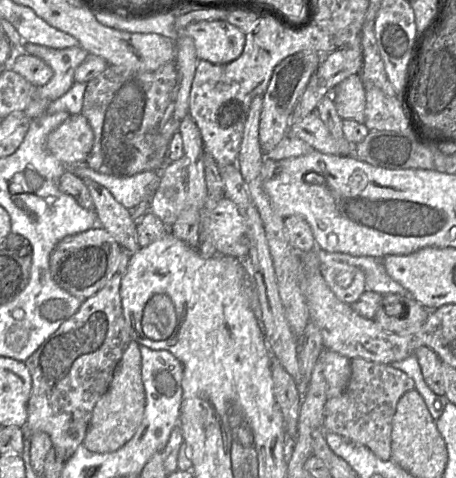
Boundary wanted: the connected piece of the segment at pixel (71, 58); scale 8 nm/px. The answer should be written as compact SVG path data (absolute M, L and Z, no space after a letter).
M24 42L23 51L44 60L53 70L49 82L36 89L36 99L50 102L64 95L74 84L76 68L89 53L81 46L55 49L43 45Z

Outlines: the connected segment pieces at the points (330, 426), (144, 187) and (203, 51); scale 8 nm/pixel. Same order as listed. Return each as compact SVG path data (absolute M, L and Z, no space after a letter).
M363 358L351 359L350 363L351 377L346 389L339 396L328 398L324 405L323 427L325 431L365 446L381 460L391 460L392 421L397 403L406 392L415 388L415 383L392 365Z
M87 165L67 167L81 179L91 179L106 188L114 199L128 210L144 199L150 199L160 181L160 172L144 171L129 177L115 177L99 173Z
M226 20L192 23L179 30L179 34L193 40L198 60L218 65L237 59L245 44L245 32Z

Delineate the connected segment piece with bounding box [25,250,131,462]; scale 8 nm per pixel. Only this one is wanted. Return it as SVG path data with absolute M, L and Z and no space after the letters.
M122 250L117 266L106 284L94 295L84 300L78 311L63 322L25 361L32 379L25 429L30 434L36 432L48 434L52 447L56 449L65 462L76 452L78 446L83 444L94 406L109 389L116 366L131 341L120 296L121 281L127 270L129 260L129 253Z

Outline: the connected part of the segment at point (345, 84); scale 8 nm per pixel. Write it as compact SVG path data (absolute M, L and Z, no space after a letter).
M354 74L340 82L332 92L338 115L344 119L364 124L366 90L359 74Z

